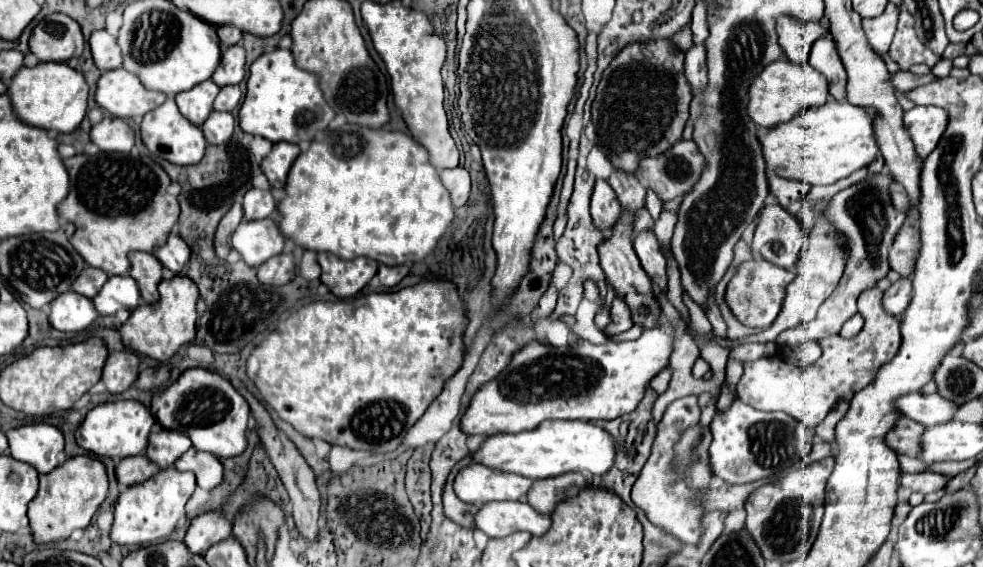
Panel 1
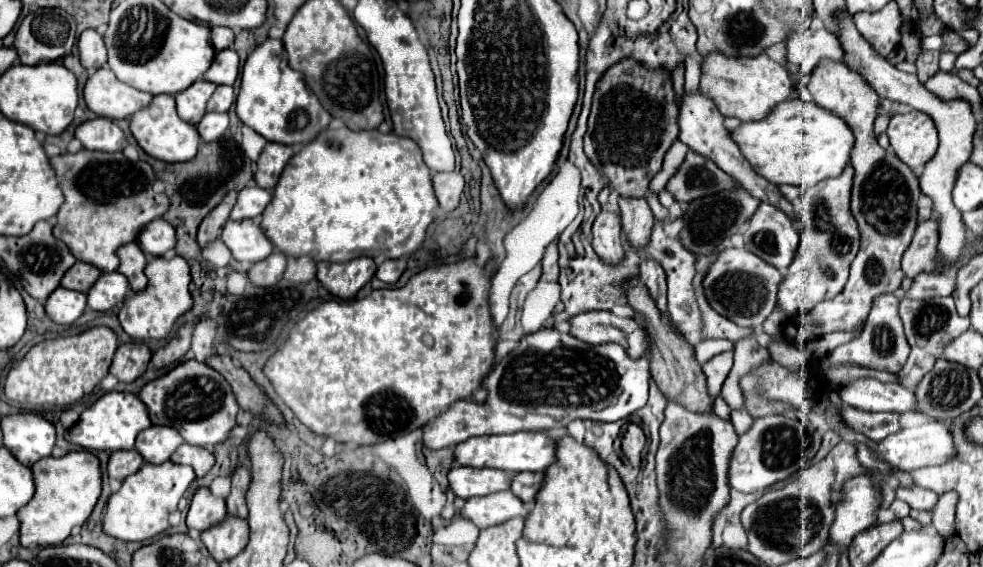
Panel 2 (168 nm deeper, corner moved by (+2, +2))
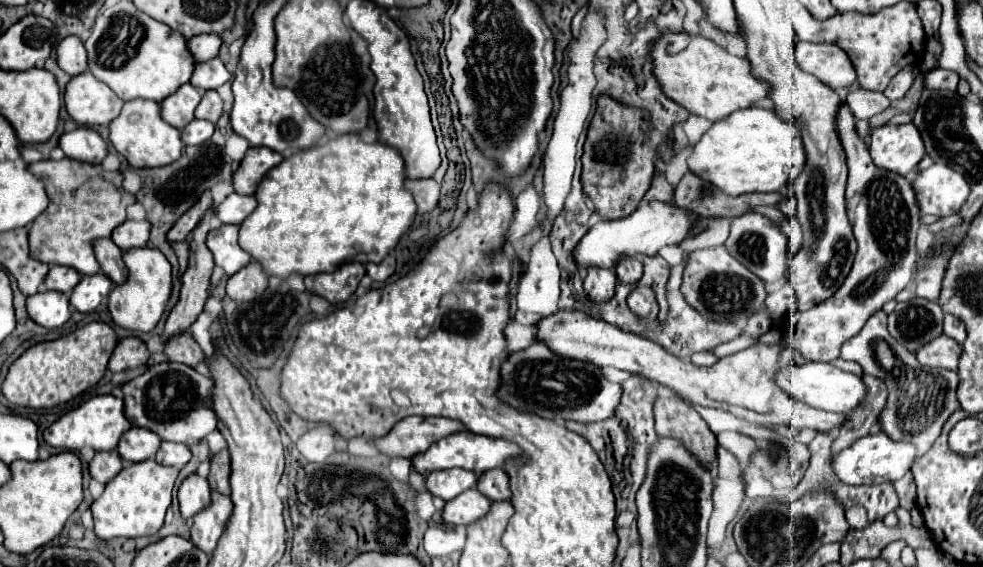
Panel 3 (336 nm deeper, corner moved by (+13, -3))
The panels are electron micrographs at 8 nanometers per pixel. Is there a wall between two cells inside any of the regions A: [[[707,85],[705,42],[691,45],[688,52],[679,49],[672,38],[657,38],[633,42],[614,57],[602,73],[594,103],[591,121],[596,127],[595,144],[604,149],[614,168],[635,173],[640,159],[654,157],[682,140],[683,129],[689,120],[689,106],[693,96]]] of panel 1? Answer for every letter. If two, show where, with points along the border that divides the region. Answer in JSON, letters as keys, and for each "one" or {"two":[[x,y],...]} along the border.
{"A":{"two":[[685,52],[683,73],[689,83],[690,90],[694,94]]}}

